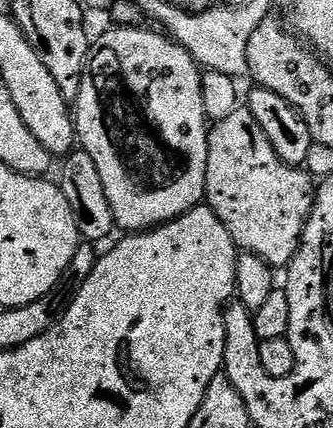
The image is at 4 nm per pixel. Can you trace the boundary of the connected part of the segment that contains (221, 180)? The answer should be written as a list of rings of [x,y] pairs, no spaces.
[[[238,108],[210,129],[205,196],[207,205],[223,220],[227,232],[231,232],[238,251],[259,256],[271,267],[285,268],[300,246],[301,234],[313,210],[315,182],[304,169],[287,166],[279,160],[275,148],[271,148],[271,140],[255,124],[255,116],[251,116],[248,108]]]

